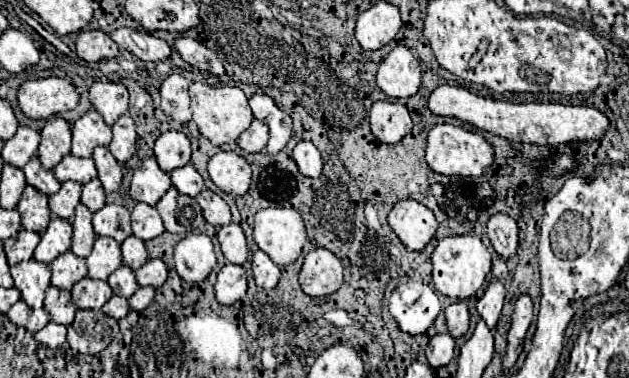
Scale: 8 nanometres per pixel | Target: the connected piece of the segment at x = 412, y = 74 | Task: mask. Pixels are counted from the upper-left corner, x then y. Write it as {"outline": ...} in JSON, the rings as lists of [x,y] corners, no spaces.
{"outline":[[[397,45],[379,65],[377,85],[387,97],[403,99],[411,97],[421,87],[421,67],[415,55],[405,47]]]}

